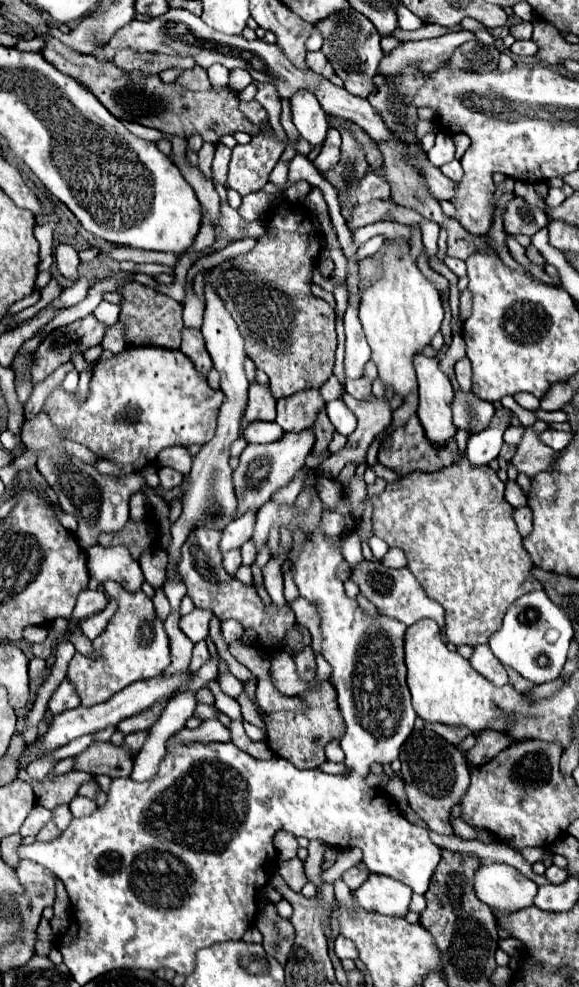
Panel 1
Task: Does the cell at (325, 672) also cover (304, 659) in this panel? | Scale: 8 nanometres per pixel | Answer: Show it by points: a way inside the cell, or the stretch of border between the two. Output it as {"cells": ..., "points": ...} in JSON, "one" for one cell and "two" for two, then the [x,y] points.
{"cells":"two","points":[[312,684],[316,675],[315,655]]}

